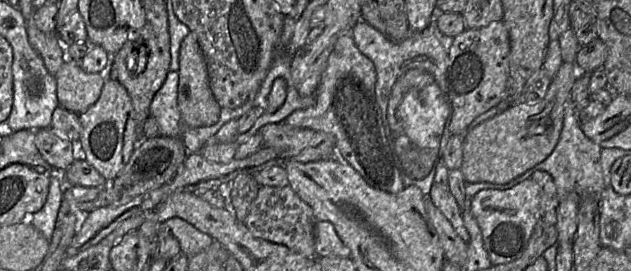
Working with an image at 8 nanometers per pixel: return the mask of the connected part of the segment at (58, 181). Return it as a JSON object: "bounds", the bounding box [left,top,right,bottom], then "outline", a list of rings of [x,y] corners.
{"bounds":[31,172,67,241],"outline":[[[62,172],[53,173],[44,205],[31,215],[31,224],[49,241],[55,230],[58,212],[63,201],[64,188],[67,185]]]}

